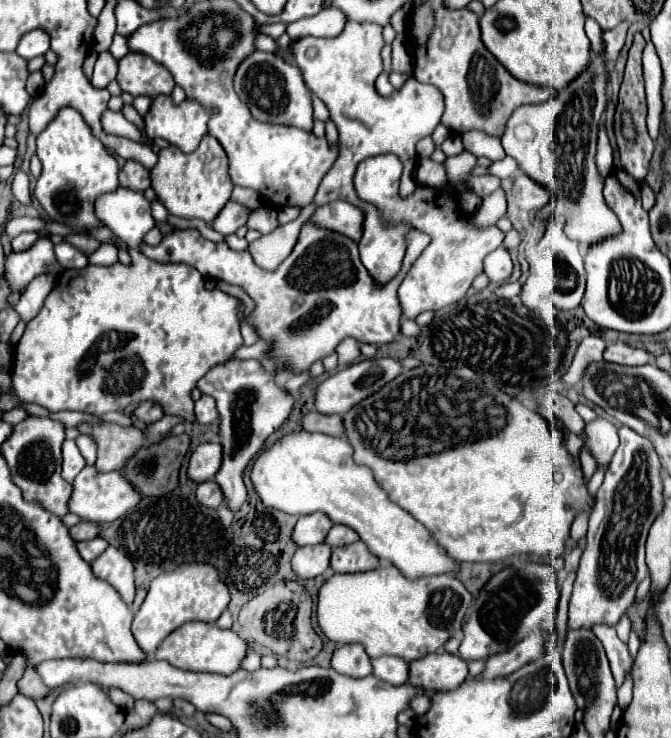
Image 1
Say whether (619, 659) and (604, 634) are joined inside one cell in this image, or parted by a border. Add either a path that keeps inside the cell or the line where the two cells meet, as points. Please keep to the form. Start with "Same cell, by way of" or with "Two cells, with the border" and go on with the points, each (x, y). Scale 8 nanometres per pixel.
Same cell, by way of (609, 648)

